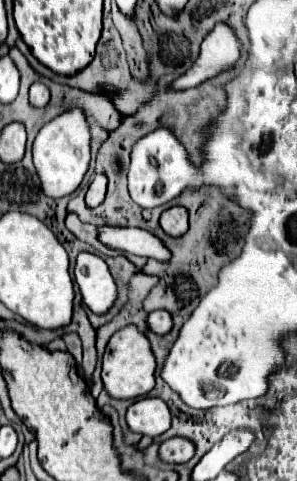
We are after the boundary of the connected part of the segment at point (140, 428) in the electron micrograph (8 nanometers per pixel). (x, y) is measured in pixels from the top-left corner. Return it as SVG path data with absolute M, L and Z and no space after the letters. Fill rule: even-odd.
M141 398L127 410L127 424L133 432L159 436L171 426L171 412L161 398Z

